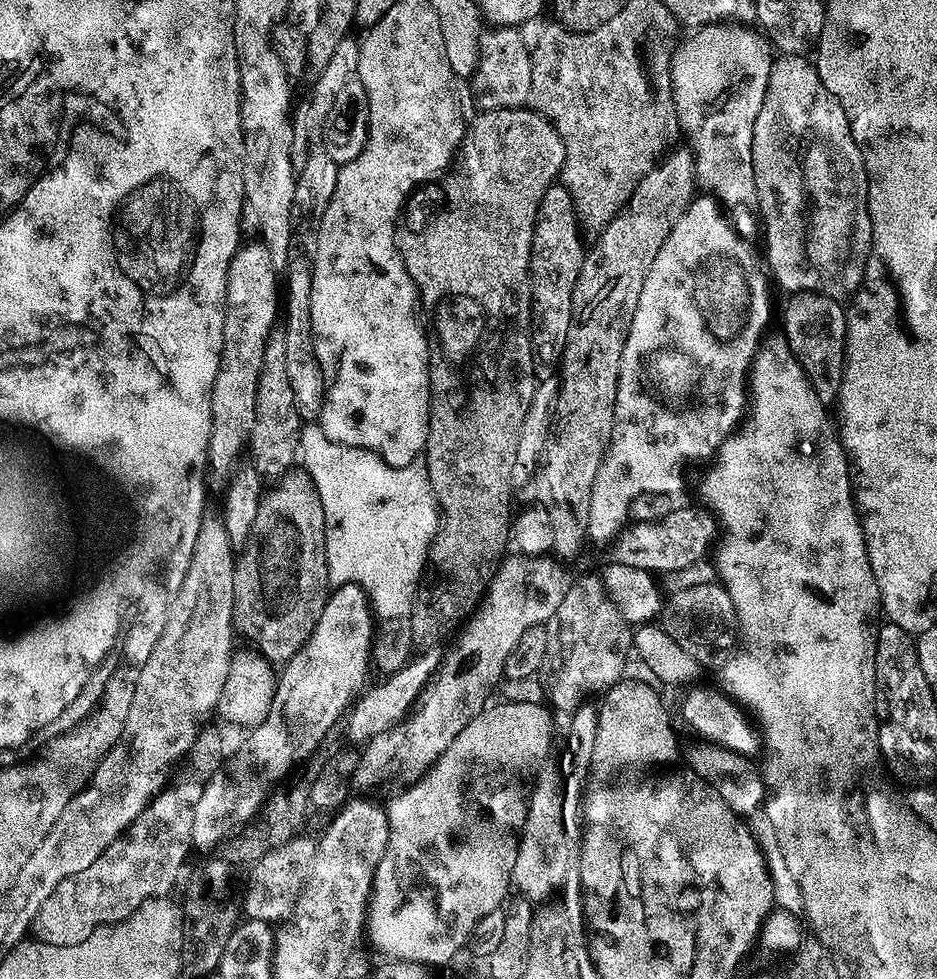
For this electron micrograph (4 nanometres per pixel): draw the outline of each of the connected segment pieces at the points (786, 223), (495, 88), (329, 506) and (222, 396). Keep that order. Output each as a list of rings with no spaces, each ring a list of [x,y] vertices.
[[[780,54],[772,61],[770,78],[766,86],[766,98],[762,102],[762,110],[758,110],[758,122],[754,122],[754,146],[752,147],[752,165],[754,166],[754,186],[756,187],[756,202],[759,215],[762,217],[762,236],[764,244],[768,247],[768,268],[772,276],[785,288],[785,293],[817,292],[828,296],[831,300],[843,301],[851,297],[856,289],[861,287],[862,280],[859,275],[844,276],[844,263],[852,252],[852,243],[855,240],[865,239],[868,222],[868,175],[864,169],[864,159],[852,137],[846,114],[842,106],[829,94],[826,86],[822,86],[822,78],[818,78],[815,63],[807,55],[789,56]]]
[[[493,27],[485,31],[480,38],[480,61],[470,77],[472,96],[476,99],[476,108],[480,110],[506,110],[522,108],[531,101],[532,53],[530,44],[524,41],[519,27]]]
[[[316,422],[305,423],[299,429],[298,448],[302,456],[304,452],[303,471],[308,473],[316,487],[324,511],[329,585],[358,584],[367,592],[371,607],[379,617],[407,617],[426,572],[428,550],[440,529],[440,507],[436,505],[423,459],[392,468],[379,458],[334,442]]]
[[[259,242],[241,243],[226,274],[226,298],[222,322],[222,354],[218,374],[214,378],[210,410],[212,425],[208,431],[207,467],[212,467],[216,480],[227,481],[233,475],[232,467],[247,443],[254,426],[254,406],[258,392],[258,378],[264,361],[264,347],[270,340],[268,331],[276,314],[276,276],[270,266],[270,254]]]

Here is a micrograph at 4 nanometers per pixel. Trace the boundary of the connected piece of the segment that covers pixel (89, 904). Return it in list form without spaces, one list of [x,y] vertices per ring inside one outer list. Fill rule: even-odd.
[[[205,727],[192,743],[190,761],[196,768],[188,772],[188,788],[161,788],[128,831],[93,864],[58,882],[54,894],[42,902],[42,910],[38,910],[32,922],[31,935],[50,946],[78,946],[97,928],[119,924],[146,901],[167,897],[192,848],[192,831],[198,827],[196,807],[204,784],[224,765],[225,759],[223,738],[214,729]]]

